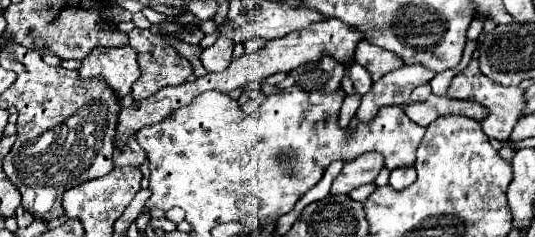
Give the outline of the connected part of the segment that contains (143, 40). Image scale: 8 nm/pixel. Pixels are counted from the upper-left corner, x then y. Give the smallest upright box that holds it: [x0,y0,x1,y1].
[129,27,193,101]

